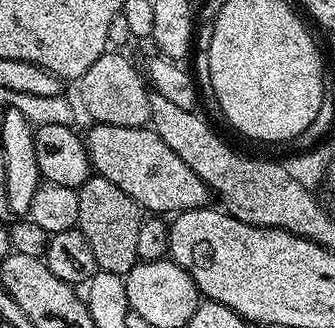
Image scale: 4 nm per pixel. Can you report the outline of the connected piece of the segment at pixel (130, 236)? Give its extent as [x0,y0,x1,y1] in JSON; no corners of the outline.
[78,175,142,275]

